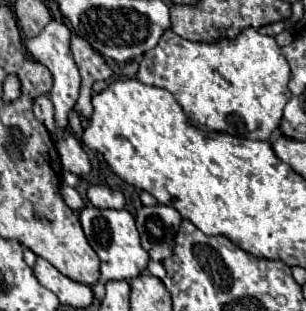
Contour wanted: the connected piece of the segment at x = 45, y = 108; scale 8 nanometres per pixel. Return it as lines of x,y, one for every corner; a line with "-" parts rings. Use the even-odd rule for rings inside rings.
48,96
36,98
36,102
34,102
34,114
36,114
36,118
50,130
50,134
52,134
54,140
62,136
62,134
56,130
56,126
54,126
54,108
52,108
52,102
50,102

